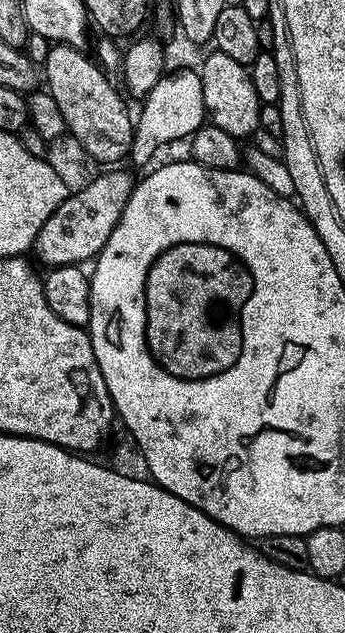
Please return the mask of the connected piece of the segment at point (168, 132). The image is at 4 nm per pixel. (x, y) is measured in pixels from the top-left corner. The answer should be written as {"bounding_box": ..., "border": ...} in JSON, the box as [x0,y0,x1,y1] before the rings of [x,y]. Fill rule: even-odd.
{"bounding_box":[128,69,207,167],"border":[[[190,69],[171,73],[163,74],[155,88],[146,94],[135,118],[128,159],[140,167],[153,162],[152,157],[158,147],[174,139],[189,138],[205,124],[207,118],[201,74]]]}

